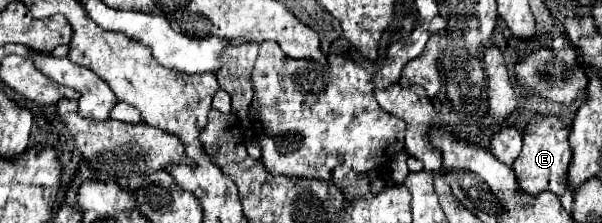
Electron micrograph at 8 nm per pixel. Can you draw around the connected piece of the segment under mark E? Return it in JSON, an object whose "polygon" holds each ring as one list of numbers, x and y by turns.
{"polygon":[[535,116,523,134,523,150,513,164,517,174,519,188,527,194,539,194,549,190,557,196,563,196,569,190,567,184,567,170,571,162,571,148,569,148,569,128,555,116]]}

